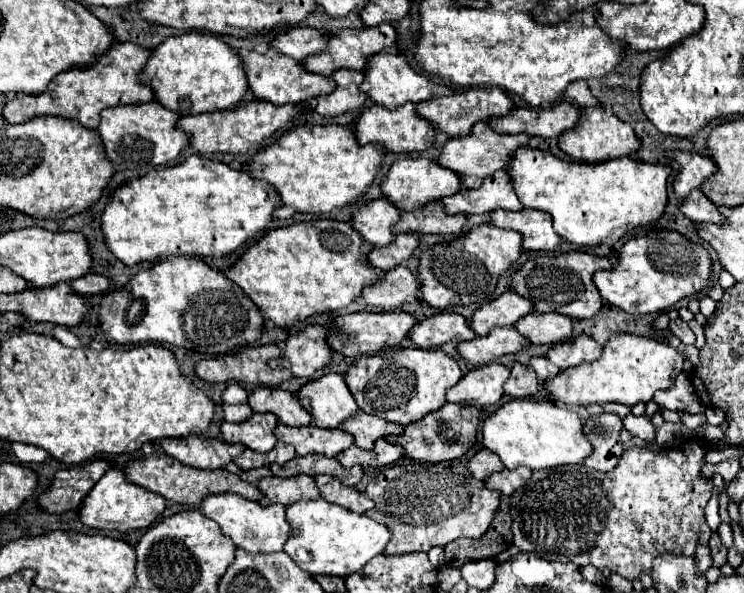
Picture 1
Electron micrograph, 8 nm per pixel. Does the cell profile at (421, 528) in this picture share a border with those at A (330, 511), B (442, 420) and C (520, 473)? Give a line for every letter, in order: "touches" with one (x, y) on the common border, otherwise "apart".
A: touches (385, 526)
B: touches (429, 462)
C: touches (490, 488)

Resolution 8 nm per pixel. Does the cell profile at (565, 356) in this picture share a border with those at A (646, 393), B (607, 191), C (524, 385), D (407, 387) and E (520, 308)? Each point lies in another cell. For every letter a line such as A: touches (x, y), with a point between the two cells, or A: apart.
A: touches (585, 362)
B: apart
C: apart
D: apart
E: apart

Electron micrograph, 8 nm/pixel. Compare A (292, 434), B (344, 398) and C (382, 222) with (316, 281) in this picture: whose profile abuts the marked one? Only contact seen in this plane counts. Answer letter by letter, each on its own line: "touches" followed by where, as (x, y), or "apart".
A: apart
B: apart
C: touches (359, 234)

